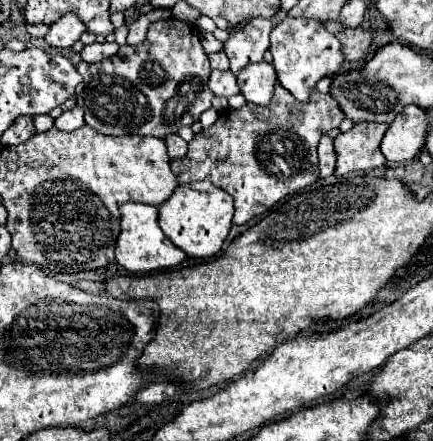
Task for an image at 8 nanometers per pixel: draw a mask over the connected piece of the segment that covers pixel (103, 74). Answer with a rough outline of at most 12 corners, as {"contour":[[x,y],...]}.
{"contour":[[198,27],[80,63],[86,125],[166,139],[212,107]]}

